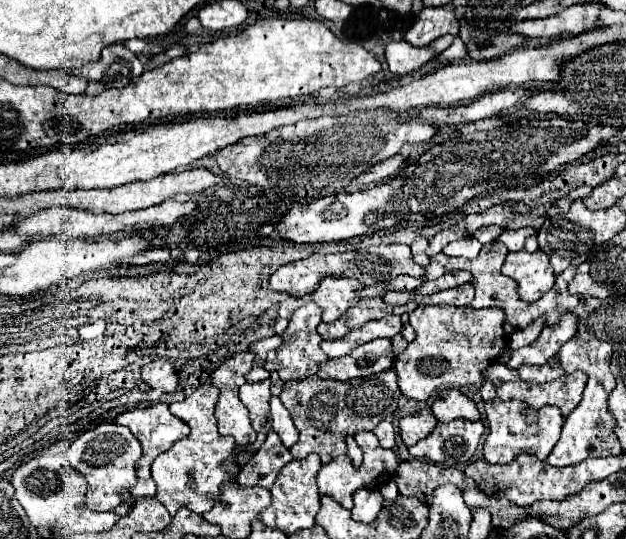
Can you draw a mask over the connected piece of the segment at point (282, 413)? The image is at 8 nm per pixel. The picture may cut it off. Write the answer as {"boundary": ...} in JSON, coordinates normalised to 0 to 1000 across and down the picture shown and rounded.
{"boundary":[[[447,737],[431,740],[431,766],[435,766],[435,792],[447,807],[454,827],[463,831],[473,824],[478,814],[478,803],[466,785],[466,774],[460,759],[447,748]]]}

